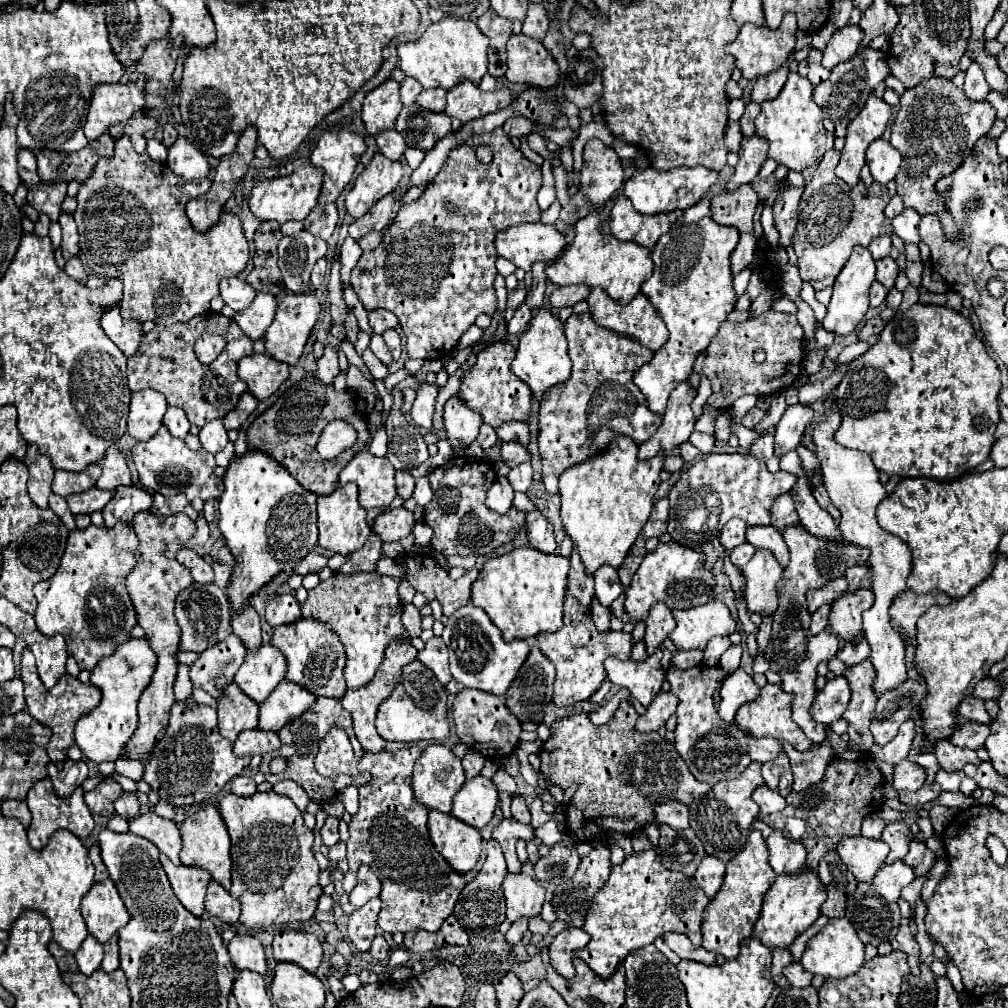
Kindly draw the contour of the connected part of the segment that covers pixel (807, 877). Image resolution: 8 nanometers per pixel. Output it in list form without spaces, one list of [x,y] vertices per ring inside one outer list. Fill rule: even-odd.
[[[804,869],[796,875],[778,875],[772,887],[764,893],[762,913],[754,925],[754,931],[766,947],[788,947],[802,931],[806,931],[820,917],[820,907],[824,901],[826,887],[816,871]]]

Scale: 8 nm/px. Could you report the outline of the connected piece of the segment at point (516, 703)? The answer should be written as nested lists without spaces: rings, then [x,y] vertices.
[[[532,647],[524,667],[506,693],[506,707],[516,719],[534,723],[542,721],[546,705],[552,701],[554,677],[556,669],[552,661],[538,647]]]

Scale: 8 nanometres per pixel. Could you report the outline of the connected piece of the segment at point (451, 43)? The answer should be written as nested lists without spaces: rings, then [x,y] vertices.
[[[444,17],[436,23],[432,23],[420,39],[398,43],[398,59],[400,69],[414,77],[424,89],[452,89],[462,79],[470,79],[472,83],[480,83],[480,79],[486,75],[486,49],[488,49],[488,37],[472,23],[470,19],[456,19],[456,17]]]

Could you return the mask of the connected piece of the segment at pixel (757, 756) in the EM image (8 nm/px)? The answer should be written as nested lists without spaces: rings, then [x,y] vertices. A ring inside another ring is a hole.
[[[746,733],[748,737],[748,755],[752,761],[760,761],[760,763],[766,763],[766,761],[772,761],[780,751],[780,743],[772,737],[754,737],[750,733]]]

